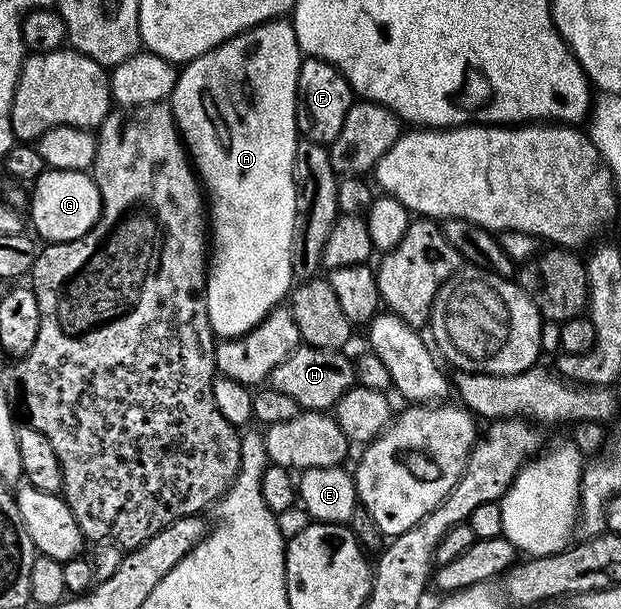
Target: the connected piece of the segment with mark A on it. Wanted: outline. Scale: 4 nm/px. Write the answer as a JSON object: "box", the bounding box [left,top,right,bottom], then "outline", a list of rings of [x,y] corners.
{"box":[168,17,303,340],"outline":[[[282,17],[271,19],[268,23],[249,27],[247,31],[233,35],[226,43],[212,48],[208,53],[185,64],[178,72],[178,80],[168,100],[174,109],[174,121],[178,125],[183,144],[196,168],[196,174],[204,188],[205,198],[208,200],[208,223],[212,228],[212,250],[208,255],[206,272],[206,304],[208,305],[208,321],[219,340],[234,339],[237,335],[248,333],[268,312],[279,306],[292,290],[294,274],[292,273],[290,250],[294,236],[296,197],[298,196],[298,190],[294,184],[294,158],[296,157],[296,145],[300,138],[296,105],[298,104],[298,70],[303,58],[303,52],[298,49],[293,22]]]}

